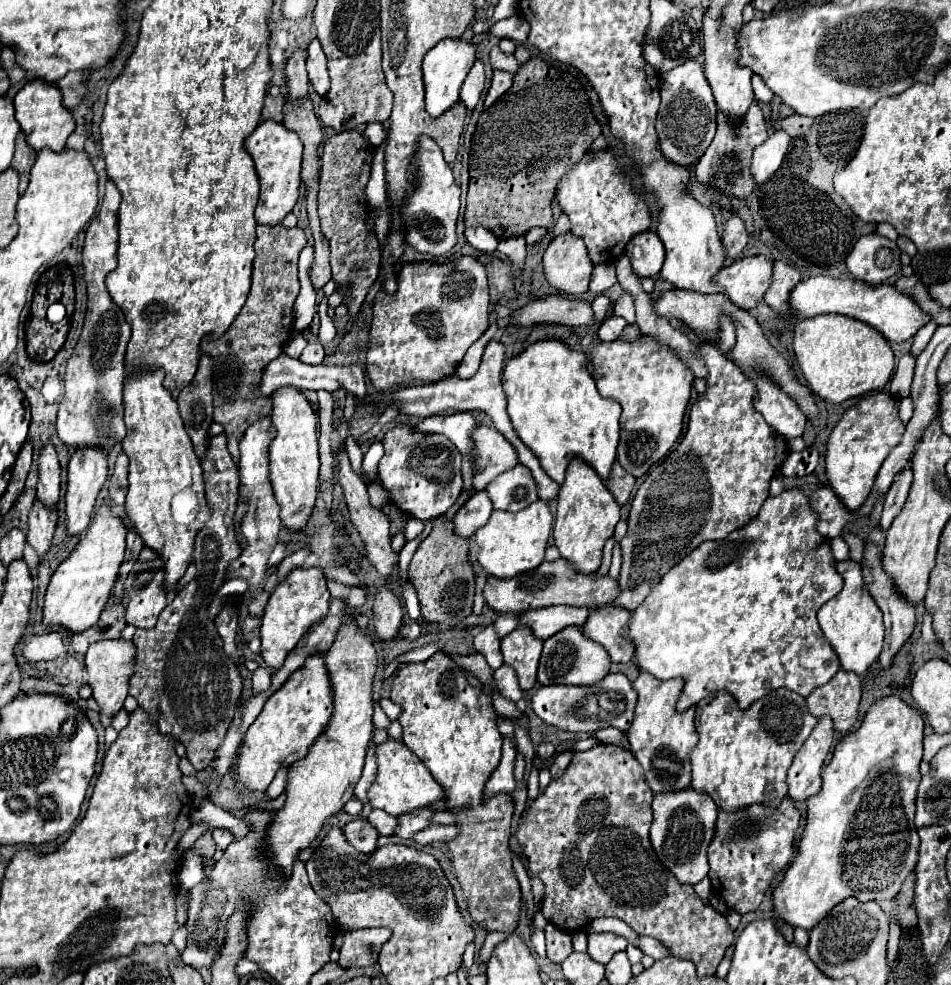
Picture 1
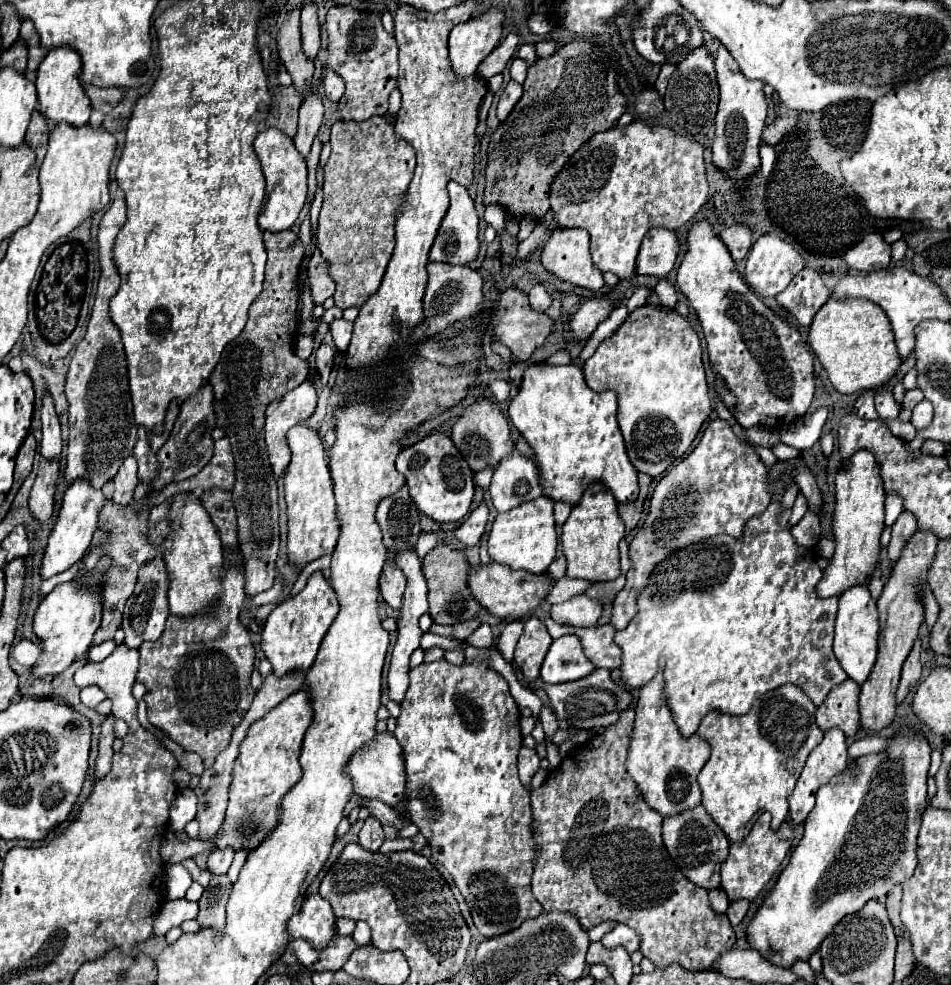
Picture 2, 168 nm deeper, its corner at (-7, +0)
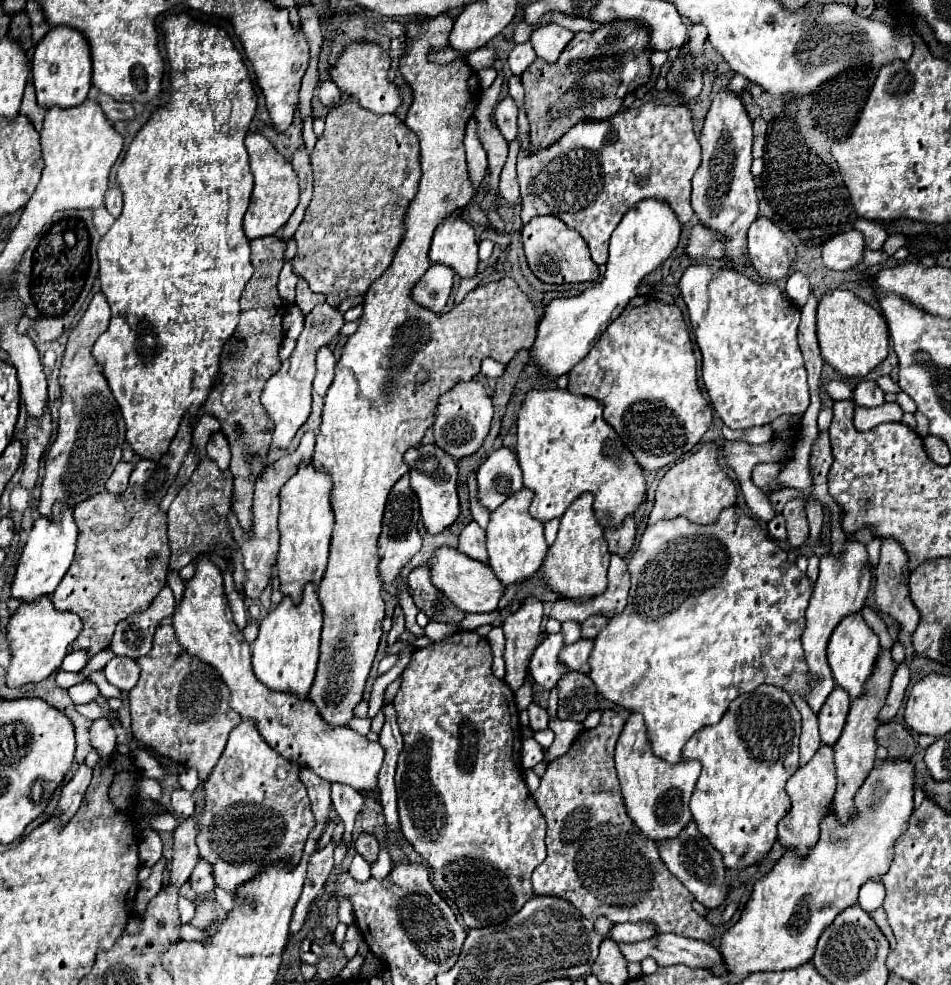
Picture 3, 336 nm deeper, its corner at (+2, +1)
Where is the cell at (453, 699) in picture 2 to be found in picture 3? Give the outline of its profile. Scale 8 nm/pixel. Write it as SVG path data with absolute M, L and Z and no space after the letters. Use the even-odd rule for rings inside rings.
M455 631L449 639L443 641L431 641L427 647L417 649L411 663L403 671L403 681L399 687L399 693L395 695L395 711L397 711L397 723L403 735L403 751L397 761L397 789L399 789L399 817L401 817L401 831L405 839L413 845L413 849L429 863L433 869L433 885L437 891L441 891L447 899L451 899L463 921L465 927L487 927L487 925L501 925L507 921L507 917L513 917L535 893L531 887L531 873L533 869L543 863L545 859L545 819L537 807L537 803L531 799L531 793L523 779L523 767L521 767L521 725L519 725L519 709L513 701L511 687L497 679L491 671L491 647L487 637L479 635L477 631Z

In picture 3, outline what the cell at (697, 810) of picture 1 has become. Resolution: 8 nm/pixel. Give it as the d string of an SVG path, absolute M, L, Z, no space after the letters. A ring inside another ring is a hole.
M695 823L687 825L687 829L667 845L659 845L661 859L665 861L667 869L693 893L693 897L703 903L707 909L717 909L725 903L729 895L729 881L727 881L727 869L723 865L723 859L719 851L695 829Z

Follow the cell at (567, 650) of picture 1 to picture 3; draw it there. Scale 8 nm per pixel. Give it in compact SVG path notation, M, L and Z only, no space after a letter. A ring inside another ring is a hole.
M561 633L557 635L549 635L533 653L531 663L529 663L529 673L533 675L533 679L537 681L537 685L541 685L543 689L551 689L559 677L565 675L563 665L559 665L557 655L559 649L563 647L563 637Z

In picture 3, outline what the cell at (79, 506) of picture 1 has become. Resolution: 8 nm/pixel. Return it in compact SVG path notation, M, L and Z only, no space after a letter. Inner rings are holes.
M55 505L53 519L39 517L33 523L33 529L25 541L23 553L17 563L17 571L11 583L11 595L13 599L21 603L33 603L41 599L43 595L53 595L57 585L61 583L63 575L71 567L73 553L75 553L75 541L77 541L77 525L73 521L73 509L65 509L63 505Z

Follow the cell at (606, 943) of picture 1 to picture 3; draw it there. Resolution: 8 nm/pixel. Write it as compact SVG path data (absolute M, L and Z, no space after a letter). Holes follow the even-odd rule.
M639 921L639 923L619 923L613 927L611 937L619 943L635 943L643 941L655 935L655 925L649 921Z

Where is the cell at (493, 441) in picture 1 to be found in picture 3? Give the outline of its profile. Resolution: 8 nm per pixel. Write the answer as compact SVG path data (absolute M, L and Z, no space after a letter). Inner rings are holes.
M479 381L459 383L451 391L443 393L443 397L439 397L439 407L435 409L435 423L433 423L435 445L447 451L453 459L473 455L487 437L491 419L493 419L493 403L485 387Z

